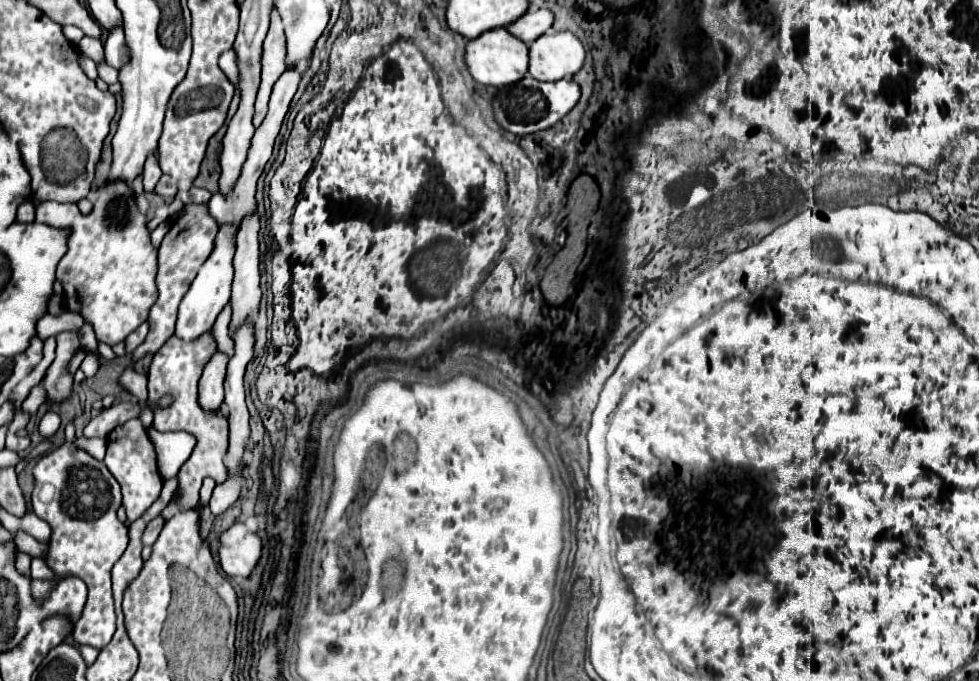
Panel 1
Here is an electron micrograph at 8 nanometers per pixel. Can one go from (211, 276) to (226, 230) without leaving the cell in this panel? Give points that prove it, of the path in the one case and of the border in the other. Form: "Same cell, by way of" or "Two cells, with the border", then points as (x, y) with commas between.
Same cell, by way of (220, 270)

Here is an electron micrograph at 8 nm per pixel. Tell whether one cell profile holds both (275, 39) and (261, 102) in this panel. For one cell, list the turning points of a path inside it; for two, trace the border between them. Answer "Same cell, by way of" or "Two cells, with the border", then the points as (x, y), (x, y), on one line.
Same cell, by way of (269, 71)

